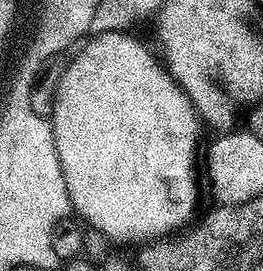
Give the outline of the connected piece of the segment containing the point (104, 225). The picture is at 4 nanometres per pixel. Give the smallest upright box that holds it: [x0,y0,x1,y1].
[52,30,198,240]

